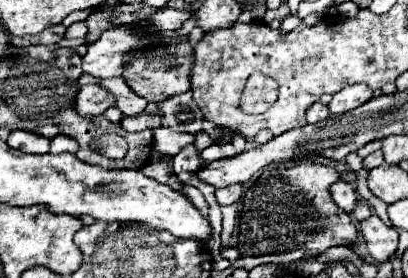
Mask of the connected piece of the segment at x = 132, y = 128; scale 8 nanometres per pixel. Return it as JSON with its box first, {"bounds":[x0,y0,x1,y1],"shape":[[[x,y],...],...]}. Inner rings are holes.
{"bounds":[121,112,161,132],"shape":[[[146,112],[140,113],[136,116],[123,116],[121,119],[121,125],[127,132],[143,131],[145,129],[155,129],[161,125],[161,115],[155,113],[155,115],[147,114]]]}

